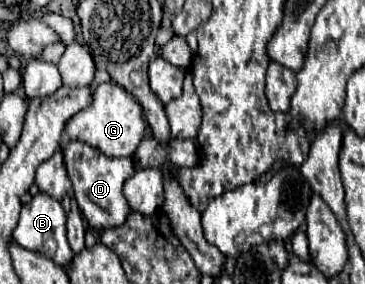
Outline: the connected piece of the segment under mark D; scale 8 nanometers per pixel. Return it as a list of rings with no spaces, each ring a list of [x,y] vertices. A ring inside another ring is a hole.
[[[69,141],[63,145],[65,165],[69,179],[73,183],[75,201],[85,215],[87,223],[93,229],[109,229],[109,227],[121,227],[131,213],[131,207],[123,195],[123,183],[129,175],[135,173],[135,161],[133,157],[105,157],[99,149],[81,143],[81,141]]]

